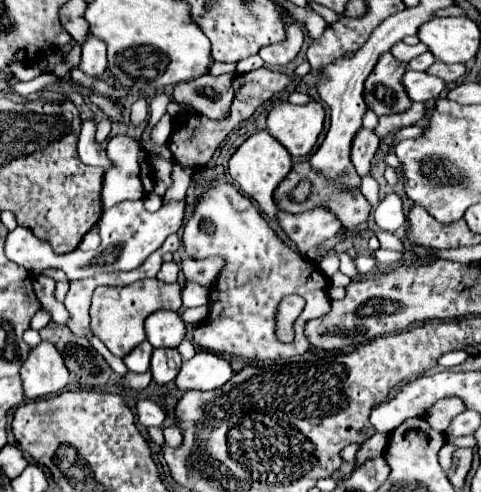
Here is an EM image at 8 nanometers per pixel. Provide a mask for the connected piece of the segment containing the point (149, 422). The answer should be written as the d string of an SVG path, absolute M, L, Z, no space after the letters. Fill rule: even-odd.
M138 400L136 402L136 412L138 412L138 422L144 428L150 428L150 426L162 428L164 412L162 412L162 408L156 402L152 402L152 400Z

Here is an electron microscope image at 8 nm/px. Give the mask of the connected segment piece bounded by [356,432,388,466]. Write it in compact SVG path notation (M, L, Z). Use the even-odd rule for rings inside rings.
M374 434L370 440L366 440L364 444L360 444L360 450L356 452L356 466L364 464L368 458L376 458L382 456L384 448L388 442L388 434Z

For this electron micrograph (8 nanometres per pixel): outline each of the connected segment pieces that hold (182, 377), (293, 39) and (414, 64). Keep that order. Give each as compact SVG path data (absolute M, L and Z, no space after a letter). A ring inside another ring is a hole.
M196 352L194 358L186 360L176 376L180 390L214 390L232 378L230 362L212 352Z
M294 22L290 24L290 28L286 28L286 38L282 42L262 48L258 54L266 64L288 64L300 52L302 40L304 40L304 26L300 22Z
M424 52L424 54L420 54L420 56L416 56L414 60L410 60L408 62L408 68L410 70L428 70L430 68L430 64L434 64L434 54L432 52Z

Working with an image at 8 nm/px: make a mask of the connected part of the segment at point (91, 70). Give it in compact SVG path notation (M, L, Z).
M94 34L82 42L82 62L78 66L88 76L102 76L106 70L106 44L96 40Z

